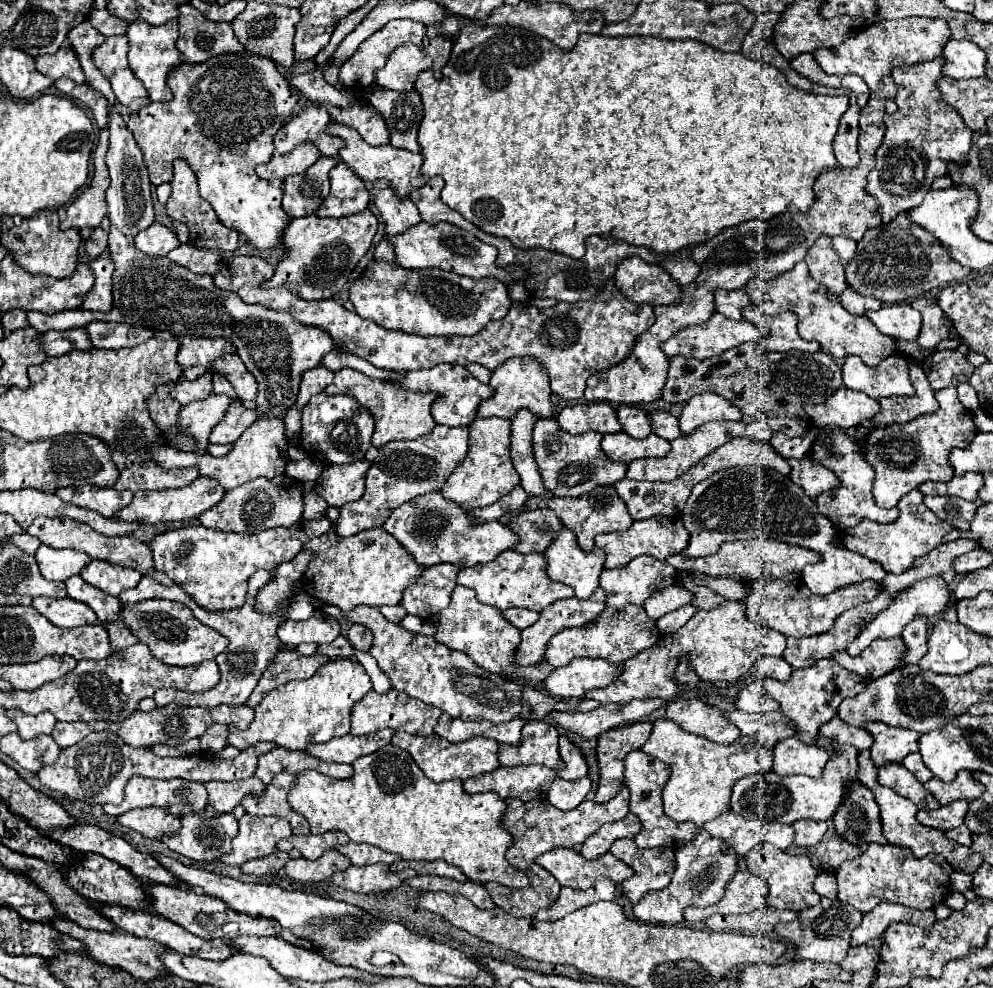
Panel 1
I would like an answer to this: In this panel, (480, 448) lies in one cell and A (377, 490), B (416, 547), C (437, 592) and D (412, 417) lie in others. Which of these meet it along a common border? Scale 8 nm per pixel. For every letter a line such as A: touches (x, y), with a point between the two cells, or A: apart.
A: touches (461, 462)
B: touches (453, 503)
C: apart
D: apart

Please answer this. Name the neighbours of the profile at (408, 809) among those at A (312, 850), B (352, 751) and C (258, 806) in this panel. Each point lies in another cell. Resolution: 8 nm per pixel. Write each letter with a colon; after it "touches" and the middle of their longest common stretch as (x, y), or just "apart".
A: touches (330, 831)
B: touches (371, 752)
C: touches (294, 810)

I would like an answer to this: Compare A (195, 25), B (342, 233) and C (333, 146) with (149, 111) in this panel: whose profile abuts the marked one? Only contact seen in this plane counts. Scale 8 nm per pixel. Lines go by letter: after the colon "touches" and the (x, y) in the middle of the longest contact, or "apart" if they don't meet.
A: touches (214, 57)
B: touches (283, 233)
C: touches (276, 133)

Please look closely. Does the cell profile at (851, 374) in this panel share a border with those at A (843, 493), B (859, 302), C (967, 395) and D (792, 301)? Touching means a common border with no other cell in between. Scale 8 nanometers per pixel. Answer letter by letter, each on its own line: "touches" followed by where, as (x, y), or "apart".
A: apart
B: apart
C: apart
D: touches (867, 364)

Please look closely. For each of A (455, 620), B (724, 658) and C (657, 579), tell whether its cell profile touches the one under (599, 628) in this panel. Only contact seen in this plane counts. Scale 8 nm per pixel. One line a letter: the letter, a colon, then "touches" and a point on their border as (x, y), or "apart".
A: touches (549, 663)
B: touches (642, 650)
C: touches (624, 607)

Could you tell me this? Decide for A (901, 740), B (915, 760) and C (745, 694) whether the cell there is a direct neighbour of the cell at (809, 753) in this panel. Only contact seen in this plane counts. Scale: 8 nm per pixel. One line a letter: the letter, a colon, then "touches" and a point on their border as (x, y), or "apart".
A: apart
B: apart
C: apart

